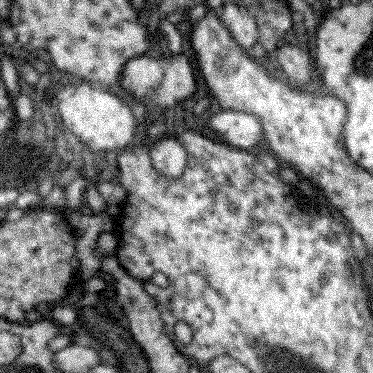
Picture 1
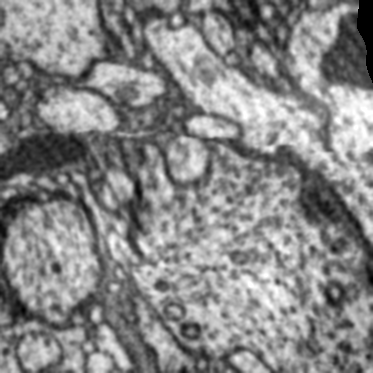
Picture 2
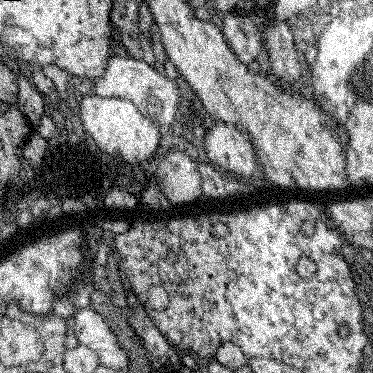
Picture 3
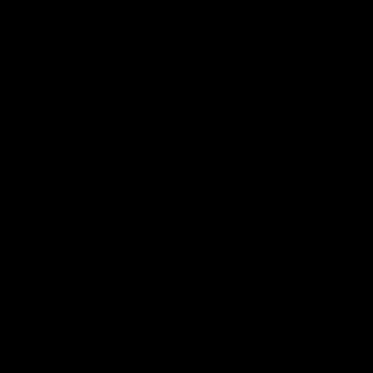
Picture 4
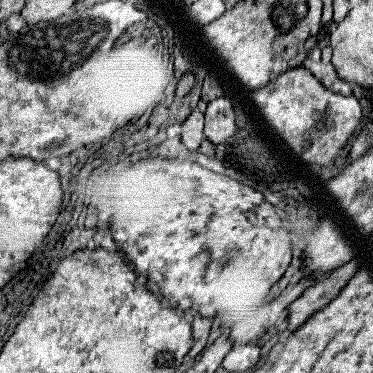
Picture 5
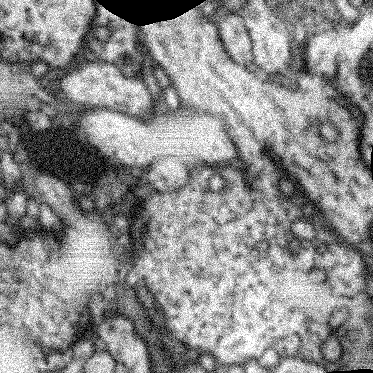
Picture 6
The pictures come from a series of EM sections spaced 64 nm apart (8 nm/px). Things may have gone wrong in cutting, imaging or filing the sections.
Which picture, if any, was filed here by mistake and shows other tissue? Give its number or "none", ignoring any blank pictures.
5

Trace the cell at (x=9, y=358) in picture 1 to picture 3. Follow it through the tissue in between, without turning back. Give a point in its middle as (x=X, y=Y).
(x=14, y=346)

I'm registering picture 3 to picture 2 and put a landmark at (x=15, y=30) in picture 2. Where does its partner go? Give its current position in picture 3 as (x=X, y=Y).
(x=32, y=31)

